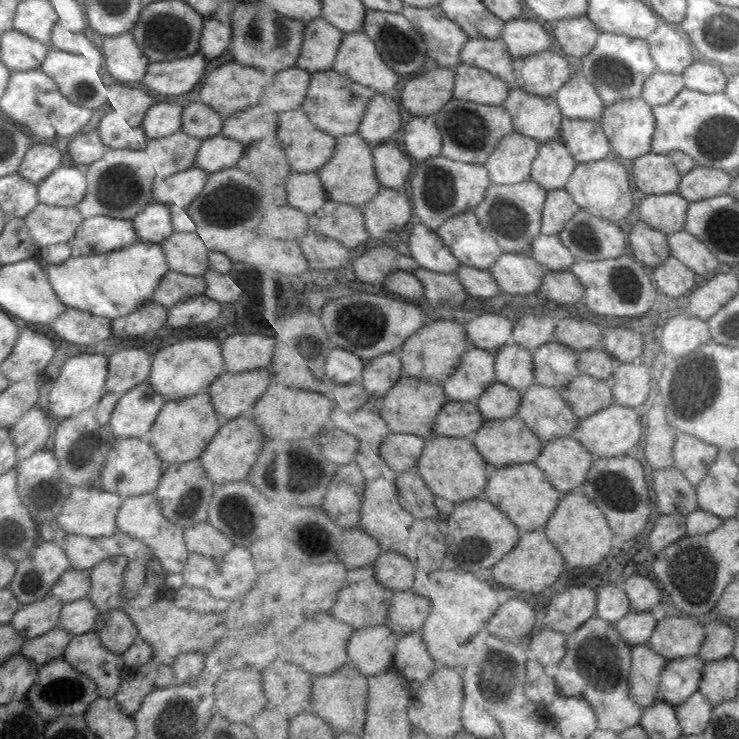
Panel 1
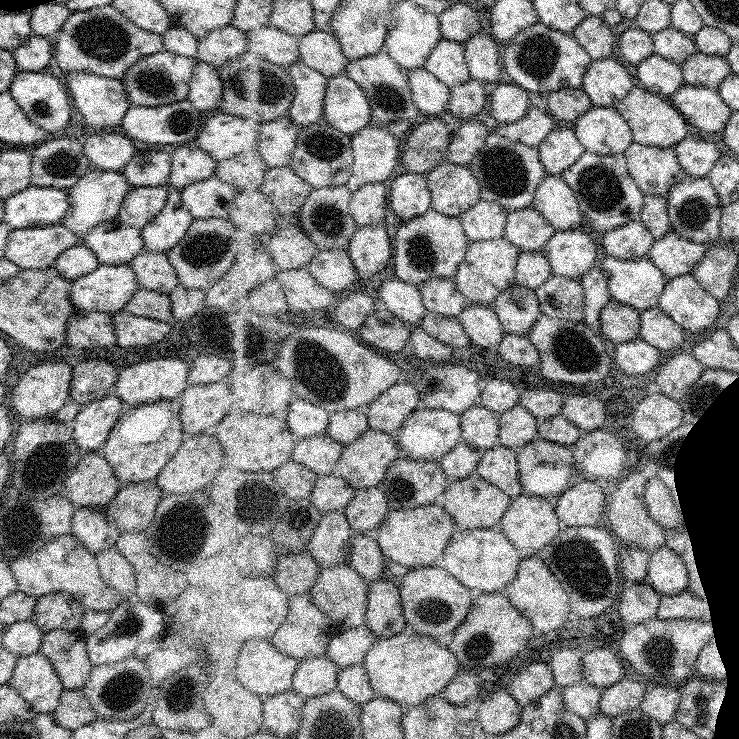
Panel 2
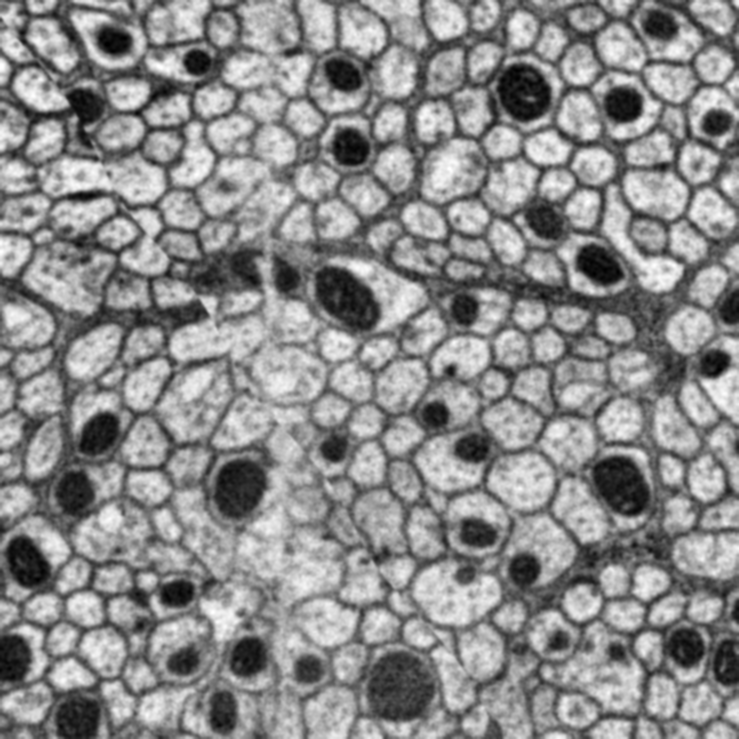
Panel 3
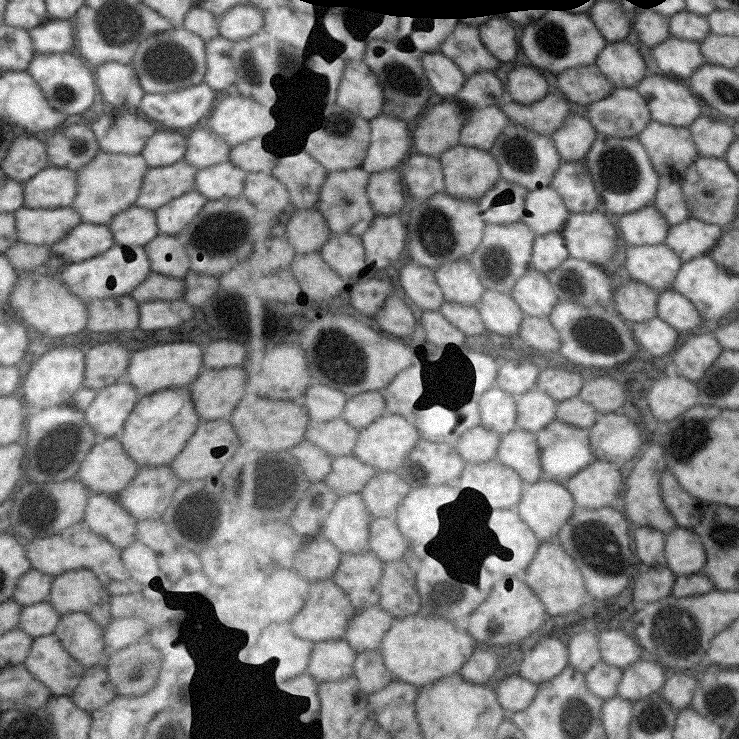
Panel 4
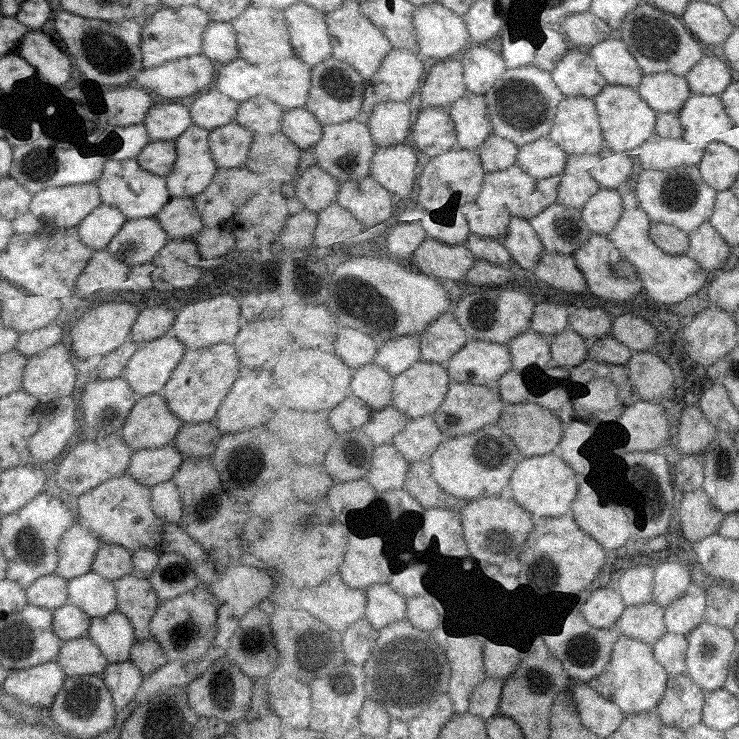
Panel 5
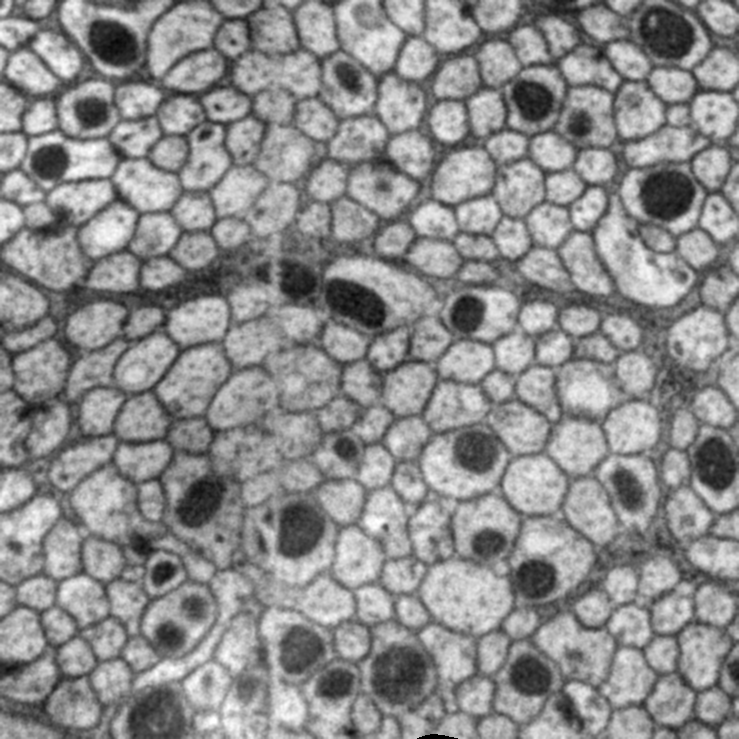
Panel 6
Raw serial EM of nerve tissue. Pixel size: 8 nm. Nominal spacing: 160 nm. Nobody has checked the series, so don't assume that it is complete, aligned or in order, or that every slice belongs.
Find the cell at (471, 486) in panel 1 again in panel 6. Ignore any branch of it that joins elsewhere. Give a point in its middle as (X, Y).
(469, 463)

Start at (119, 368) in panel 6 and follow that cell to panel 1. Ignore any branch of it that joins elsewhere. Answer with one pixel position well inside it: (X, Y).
(136, 412)

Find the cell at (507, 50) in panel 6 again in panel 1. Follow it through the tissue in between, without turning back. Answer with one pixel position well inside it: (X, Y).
(473, 84)

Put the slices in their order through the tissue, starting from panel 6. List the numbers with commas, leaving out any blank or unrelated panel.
6, 5, 3, 2, 4, 1

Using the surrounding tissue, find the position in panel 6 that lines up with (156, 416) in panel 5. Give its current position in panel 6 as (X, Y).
(144, 419)

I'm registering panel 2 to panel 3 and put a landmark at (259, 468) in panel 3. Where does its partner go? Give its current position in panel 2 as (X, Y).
(206, 506)

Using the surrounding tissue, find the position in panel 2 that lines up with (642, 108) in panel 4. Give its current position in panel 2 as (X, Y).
(625, 130)

